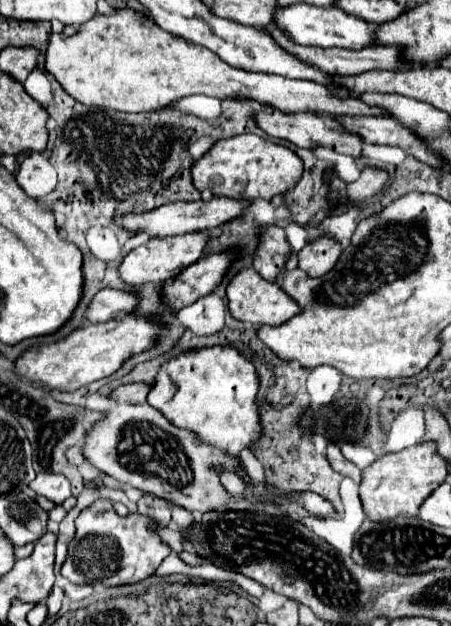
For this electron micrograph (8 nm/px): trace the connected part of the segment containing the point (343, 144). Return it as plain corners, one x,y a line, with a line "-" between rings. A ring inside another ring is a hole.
269,104
261,106
261,112
257,112
255,116
255,124
271,138
281,138
287,142
293,142
295,146
301,148
329,148
341,154
349,154
349,156
359,156
361,154
361,138
357,134
347,132
337,118
329,118
329,116
319,116
313,112
295,112
295,114
285,114
279,108
273,108

